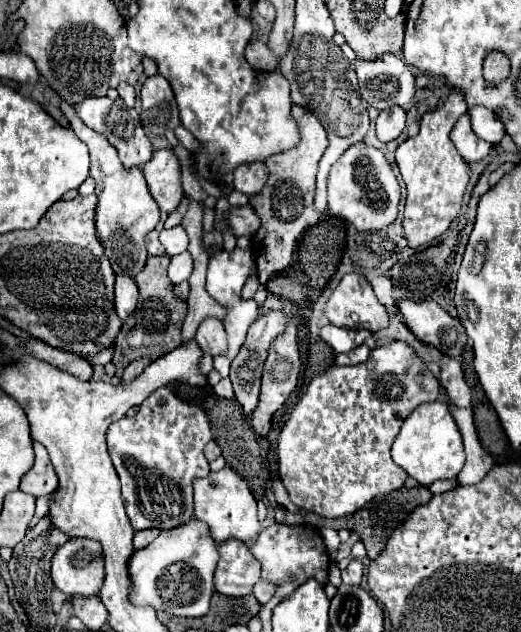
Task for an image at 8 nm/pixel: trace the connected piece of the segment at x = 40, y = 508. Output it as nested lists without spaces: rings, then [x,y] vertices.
[[[52,493],[47,497],[40,497],[36,499],[33,520],[31,521],[31,524],[27,531],[31,530],[31,528],[33,528],[33,526],[35,526],[35,524],[37,524],[37,522],[39,522],[39,520],[47,514],[49,504],[53,500],[53,498],[54,496]]]

